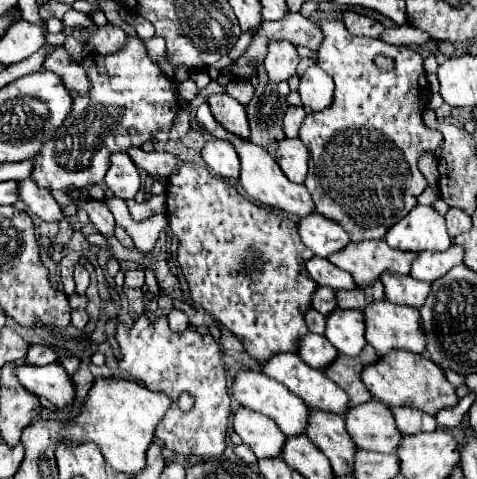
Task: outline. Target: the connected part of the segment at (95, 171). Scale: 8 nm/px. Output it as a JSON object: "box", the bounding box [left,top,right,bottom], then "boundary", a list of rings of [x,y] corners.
{"box":[32,37,178,191],"boundary":[[[130,37],[120,53],[88,55],[82,67],[88,71],[92,91],[88,95],[72,95],[72,113],[34,157],[32,179],[38,185],[50,185],[52,191],[100,185],[112,153],[124,153],[130,147],[152,141],[156,131],[170,129],[178,113],[178,101],[174,99],[170,81],[158,63],[148,57],[146,47],[138,39]]]}

